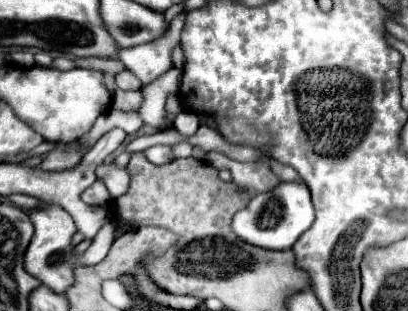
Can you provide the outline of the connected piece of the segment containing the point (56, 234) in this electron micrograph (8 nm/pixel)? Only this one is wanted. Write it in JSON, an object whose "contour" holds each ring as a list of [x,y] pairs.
{"contour":[[[51,204],[49,208],[33,210],[29,216],[35,226],[35,234],[33,234],[33,240],[25,254],[25,266],[27,266],[29,274],[35,274],[35,278],[39,278],[45,286],[51,286],[51,290],[65,292],[69,286],[73,286],[75,268],[101,262],[107,256],[109,246],[113,242],[113,238],[107,238],[107,244],[91,244],[83,254],[77,254],[71,244],[71,238],[77,232],[77,226],[73,226],[73,218],[69,216],[69,212],[65,212],[57,204]]]}

